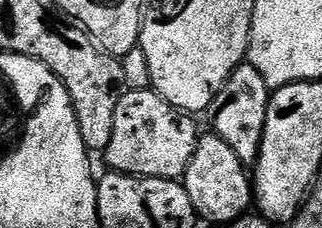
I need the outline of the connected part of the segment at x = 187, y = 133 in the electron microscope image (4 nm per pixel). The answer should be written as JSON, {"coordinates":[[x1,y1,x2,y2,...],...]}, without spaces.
{"coordinates":[[151,88,125,89,114,108,114,128,110,132,110,144,102,151,102,158,108,161,107,169,118,174,183,179,198,141,196,122,193,115,174,109]]}

